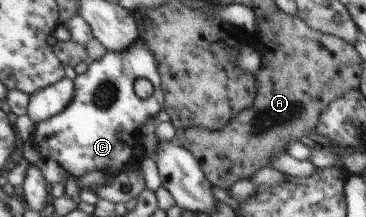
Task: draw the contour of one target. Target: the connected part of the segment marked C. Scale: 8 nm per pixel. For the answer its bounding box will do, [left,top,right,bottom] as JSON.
[30,38,164,178]

